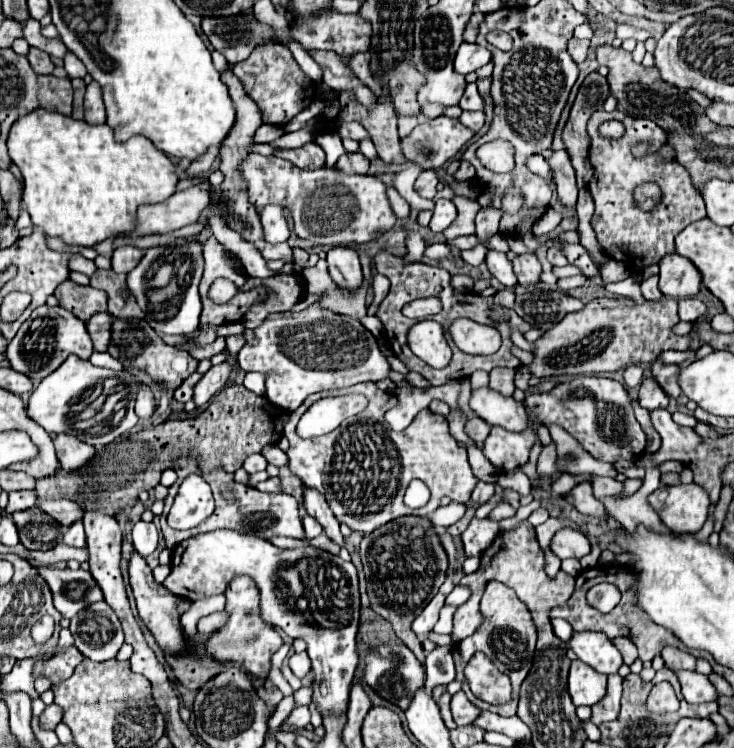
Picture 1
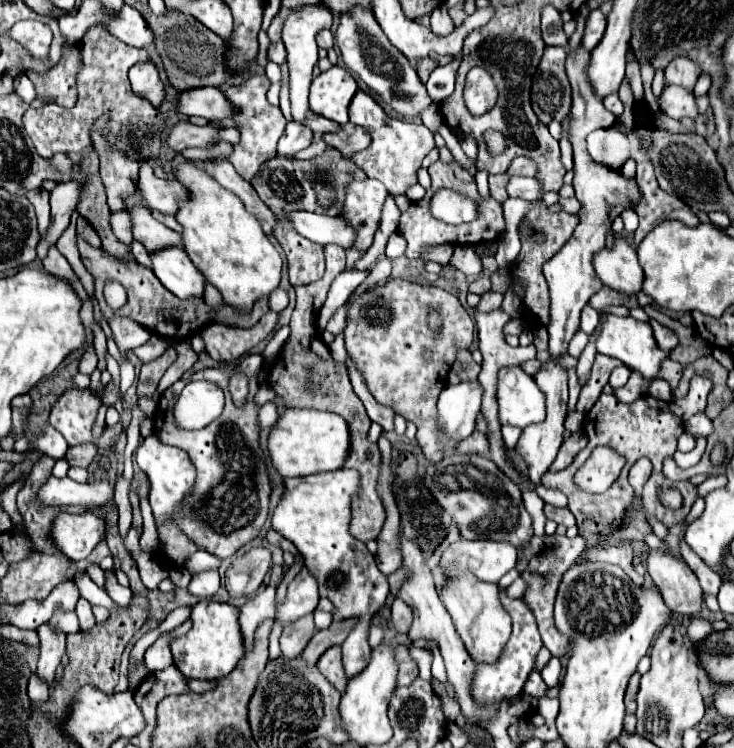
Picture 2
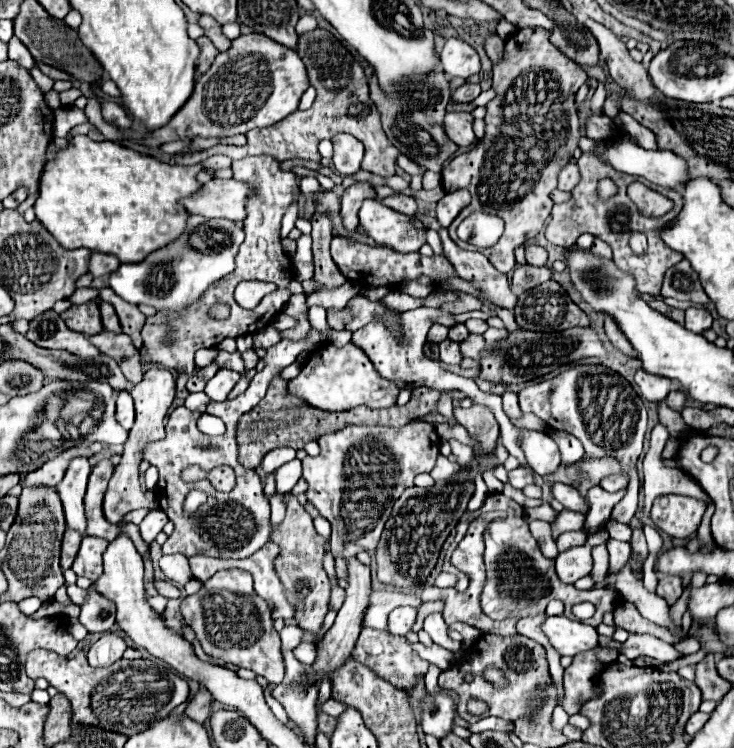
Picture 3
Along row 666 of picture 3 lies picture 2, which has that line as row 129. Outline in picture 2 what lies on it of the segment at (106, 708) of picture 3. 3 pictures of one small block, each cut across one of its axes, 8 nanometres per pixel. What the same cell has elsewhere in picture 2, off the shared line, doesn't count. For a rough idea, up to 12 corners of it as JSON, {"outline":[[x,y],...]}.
{"outline":[[102,24],[78,42],[74,108],[28,108],[24,128],[42,158],[106,142],[156,160],[164,114],[132,92],[148,62]]}

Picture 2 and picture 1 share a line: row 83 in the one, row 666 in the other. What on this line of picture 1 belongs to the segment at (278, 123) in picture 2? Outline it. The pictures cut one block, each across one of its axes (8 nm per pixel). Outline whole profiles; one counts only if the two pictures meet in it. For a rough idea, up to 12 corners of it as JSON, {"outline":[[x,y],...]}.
{"outline":[[246,576],[228,584],[228,624],[208,652],[266,678],[284,642],[260,618],[260,592]]}

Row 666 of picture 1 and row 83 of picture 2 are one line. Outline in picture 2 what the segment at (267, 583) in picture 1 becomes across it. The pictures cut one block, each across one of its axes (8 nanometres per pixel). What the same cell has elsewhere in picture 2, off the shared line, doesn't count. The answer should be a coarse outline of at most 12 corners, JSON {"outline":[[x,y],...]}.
{"outline":[[332,66],[312,80],[310,110],[338,124],[358,86]]}

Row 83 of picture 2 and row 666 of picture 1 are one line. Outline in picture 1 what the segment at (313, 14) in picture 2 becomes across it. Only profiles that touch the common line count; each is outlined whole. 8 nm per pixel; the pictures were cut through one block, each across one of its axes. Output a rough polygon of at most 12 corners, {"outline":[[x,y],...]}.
{"outline":[[306,652],[290,658],[294,676],[304,678],[310,672]]}

